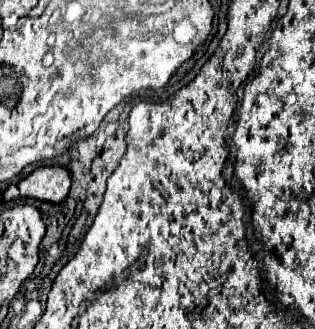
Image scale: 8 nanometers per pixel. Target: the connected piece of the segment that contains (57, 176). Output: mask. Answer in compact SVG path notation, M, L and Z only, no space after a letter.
M38 167L20 183L12 183L4 191L4 199L12 201L20 197L34 197L40 201L62 203L68 197L72 175L66 167Z

